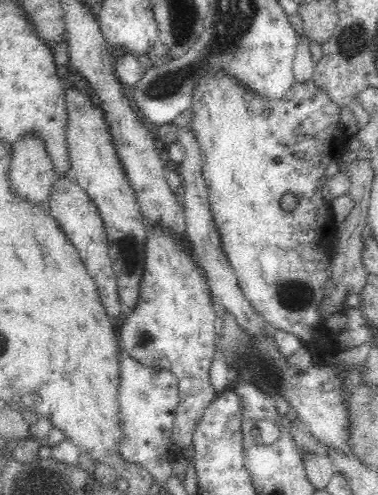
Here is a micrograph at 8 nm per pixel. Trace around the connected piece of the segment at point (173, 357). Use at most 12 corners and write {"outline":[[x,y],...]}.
{"outline":[[147,225],[120,351],[169,370],[171,443],[185,456],[205,408],[217,313],[176,237]]}

